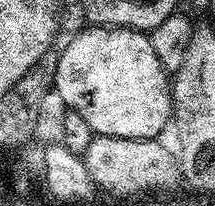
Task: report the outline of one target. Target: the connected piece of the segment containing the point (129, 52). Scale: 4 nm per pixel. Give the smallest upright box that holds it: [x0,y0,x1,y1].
[53,26,172,140]

